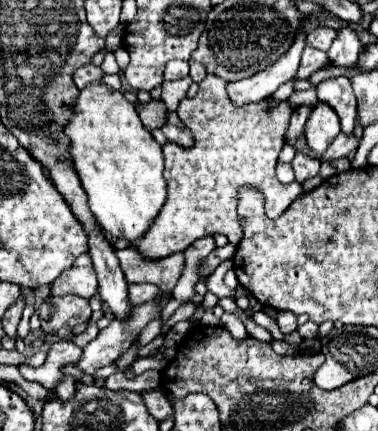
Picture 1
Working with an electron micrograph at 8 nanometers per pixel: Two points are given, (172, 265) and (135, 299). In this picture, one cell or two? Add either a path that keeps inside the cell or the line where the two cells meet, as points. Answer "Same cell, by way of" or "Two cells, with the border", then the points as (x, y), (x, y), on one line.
Two cells, with the border (129, 285), (135, 283), (156, 284), (156, 286), (160, 288), (161, 293)

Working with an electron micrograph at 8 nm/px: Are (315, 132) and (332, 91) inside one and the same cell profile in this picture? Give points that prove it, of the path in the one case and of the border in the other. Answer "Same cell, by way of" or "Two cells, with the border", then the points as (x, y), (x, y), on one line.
Two cells, with the border (319, 101), (322, 101), (323, 103), (328, 104), (328, 106), (334, 108), (336, 114), (338, 115), (338, 118), (340, 119), (341, 131)

